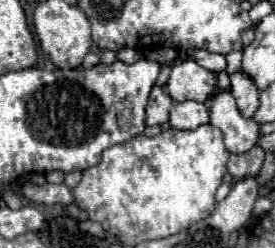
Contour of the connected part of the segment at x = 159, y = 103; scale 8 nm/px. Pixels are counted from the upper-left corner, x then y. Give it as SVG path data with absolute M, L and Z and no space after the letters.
M155 85L147 103L147 125L163 125L169 119L169 111L173 105L175 101L167 95L167 91Z

